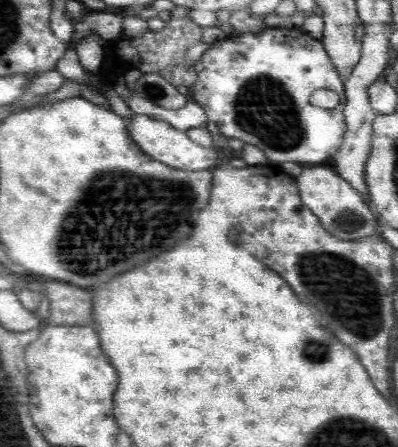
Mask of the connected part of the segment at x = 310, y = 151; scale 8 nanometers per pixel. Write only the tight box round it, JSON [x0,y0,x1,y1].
[190,26,347,163]

